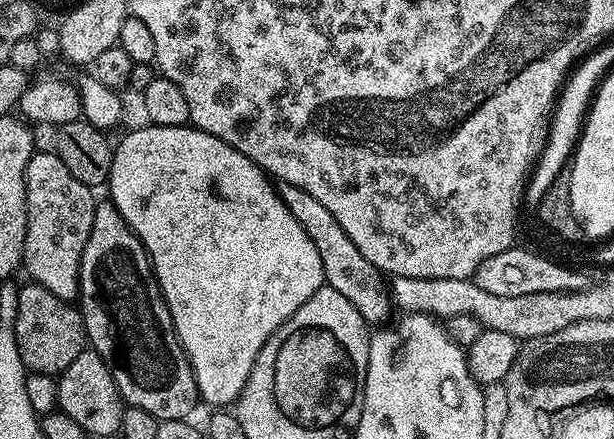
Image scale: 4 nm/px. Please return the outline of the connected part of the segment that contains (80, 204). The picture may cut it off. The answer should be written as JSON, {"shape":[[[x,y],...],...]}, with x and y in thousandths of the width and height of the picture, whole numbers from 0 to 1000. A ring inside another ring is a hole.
{"shape":[[[57,344],[42,369],[44,542],[39,544],[39,620],[57,649],[85,663],[98,681],[119,688],[129,674],[127,620],[137,581],[137,554],[150,526],[156,465],[148,424],[130,417],[94,358],[93,346]]]}

